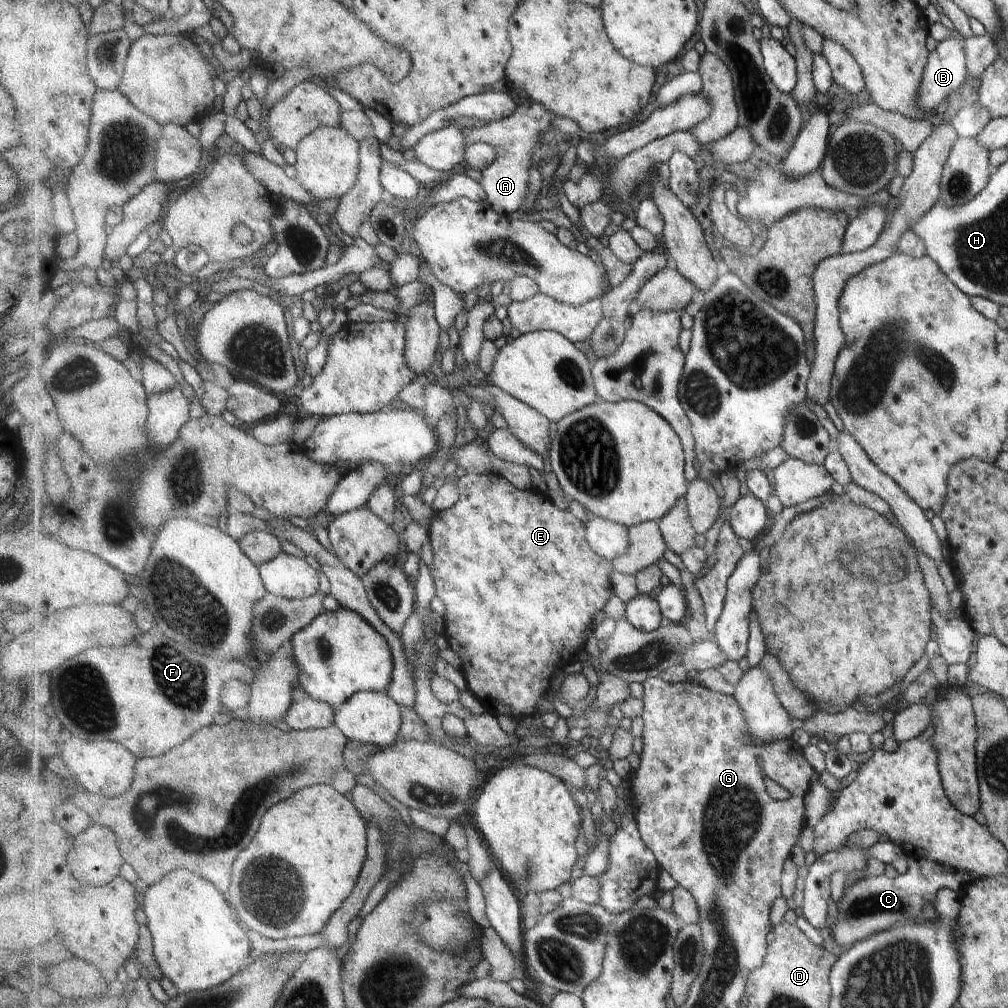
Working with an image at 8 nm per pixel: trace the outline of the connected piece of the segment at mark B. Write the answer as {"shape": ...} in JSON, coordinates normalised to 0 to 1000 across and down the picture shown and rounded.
{"shape":[[[945,30],[938,40],[932,41],[927,50],[919,56],[919,63],[913,79],[913,106],[919,114],[926,110],[930,103],[945,99],[954,94],[957,87],[956,54],[953,48],[953,39]]]}

